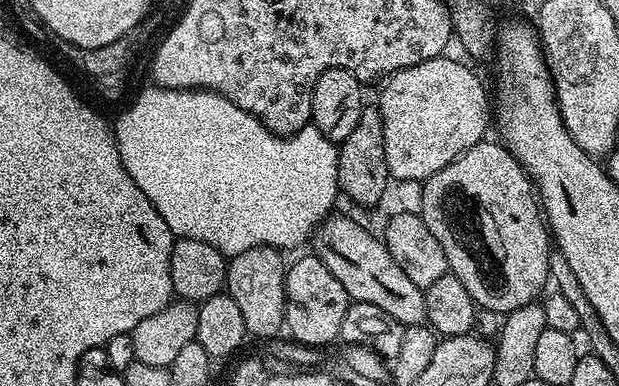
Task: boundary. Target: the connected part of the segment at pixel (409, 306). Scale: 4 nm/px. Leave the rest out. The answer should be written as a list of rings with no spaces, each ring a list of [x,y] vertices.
[[[329,215],[328,219],[312,233],[311,251],[342,282],[349,301],[370,302],[370,306],[378,306],[390,318],[405,326],[425,323],[424,289],[414,286],[410,277],[402,271],[402,266],[390,258],[390,250],[386,250],[383,239],[372,232],[367,232],[356,220],[348,216]]]

